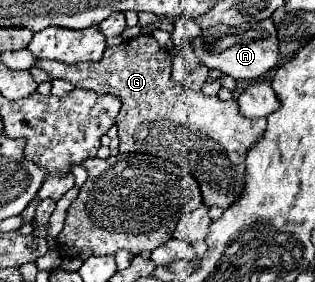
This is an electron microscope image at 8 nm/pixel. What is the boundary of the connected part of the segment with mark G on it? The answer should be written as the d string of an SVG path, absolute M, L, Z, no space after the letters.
M142 34L130 44L120 44L114 48L106 48L104 58L100 62L81 62L68 65L64 62L44 62L38 60L38 66L46 70L54 78L64 78L78 88L93 90L99 94L114 94L122 100L120 114L116 118L118 126L118 138L120 138L120 152L144 152L152 156L160 156L164 160L170 160L200 184L202 192L202 202L210 206L218 206L226 210L232 206L240 194L244 192L244 174L246 174L246 152L262 138L266 130L266 120L248 120L238 112L238 102L236 100L226 100L222 102L218 96L206 96L202 92L188 90L176 82L170 80L172 74L172 58L170 52L164 50L150 34Z

